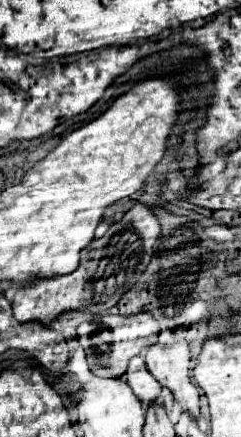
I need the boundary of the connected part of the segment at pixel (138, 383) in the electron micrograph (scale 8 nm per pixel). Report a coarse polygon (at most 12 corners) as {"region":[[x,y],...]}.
{"region":[[143,357],[129,361],[127,383],[145,407],[161,395]]}

